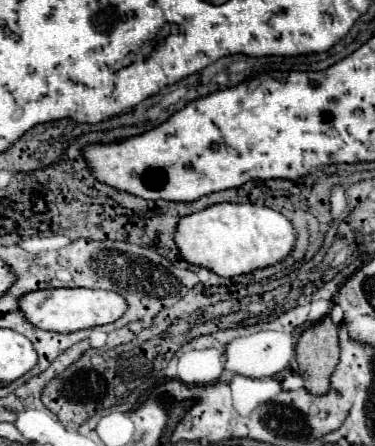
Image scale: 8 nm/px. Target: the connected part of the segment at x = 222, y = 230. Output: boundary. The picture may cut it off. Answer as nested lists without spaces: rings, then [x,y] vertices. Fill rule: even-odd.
[[[218,203],[182,217],[176,227],[176,245],[182,259],[222,277],[244,275],[276,265],[294,251],[294,243],[296,231],[280,211],[252,203]]]

